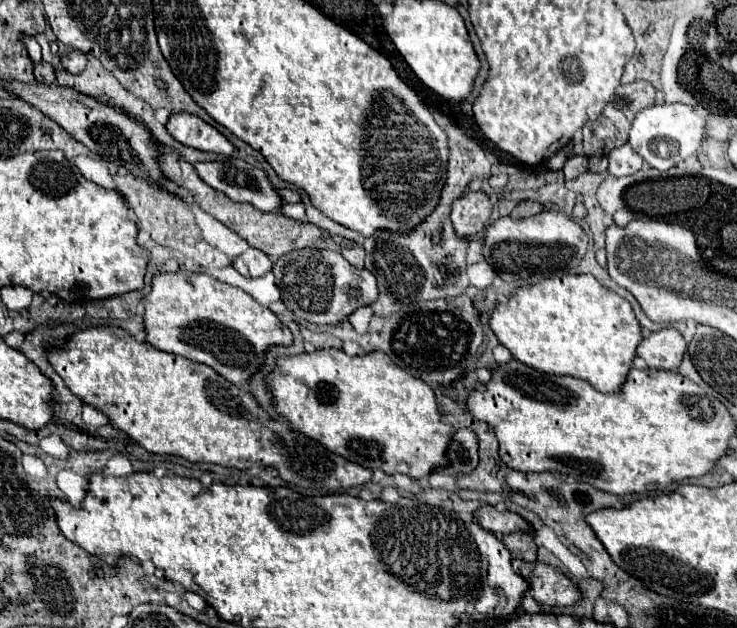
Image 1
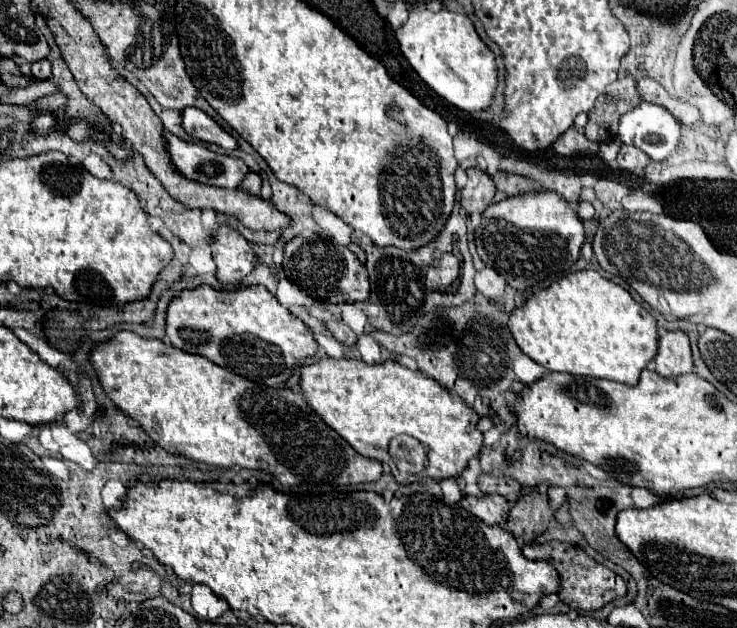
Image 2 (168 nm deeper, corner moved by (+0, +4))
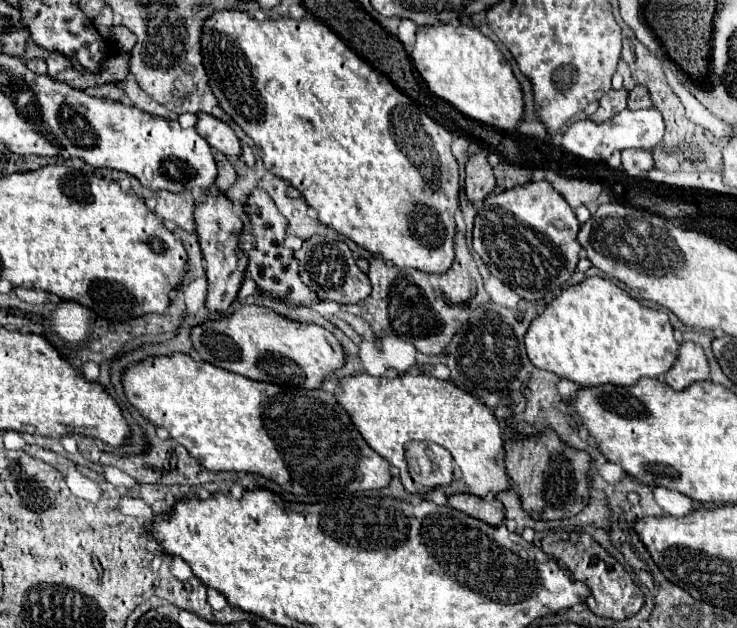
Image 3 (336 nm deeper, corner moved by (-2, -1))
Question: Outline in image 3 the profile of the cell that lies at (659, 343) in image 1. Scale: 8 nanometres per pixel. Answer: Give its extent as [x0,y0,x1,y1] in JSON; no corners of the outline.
[664,342,710,390]

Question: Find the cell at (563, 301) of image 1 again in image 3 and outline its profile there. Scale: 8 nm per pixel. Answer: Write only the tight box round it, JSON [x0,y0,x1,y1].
[524,276,678,386]

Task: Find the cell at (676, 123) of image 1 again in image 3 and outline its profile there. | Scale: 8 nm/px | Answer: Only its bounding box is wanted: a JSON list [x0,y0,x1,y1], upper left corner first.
[562,108,666,160]

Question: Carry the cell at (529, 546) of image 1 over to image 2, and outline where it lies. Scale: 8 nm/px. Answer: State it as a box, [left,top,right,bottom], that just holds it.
[510,489,554,543]

